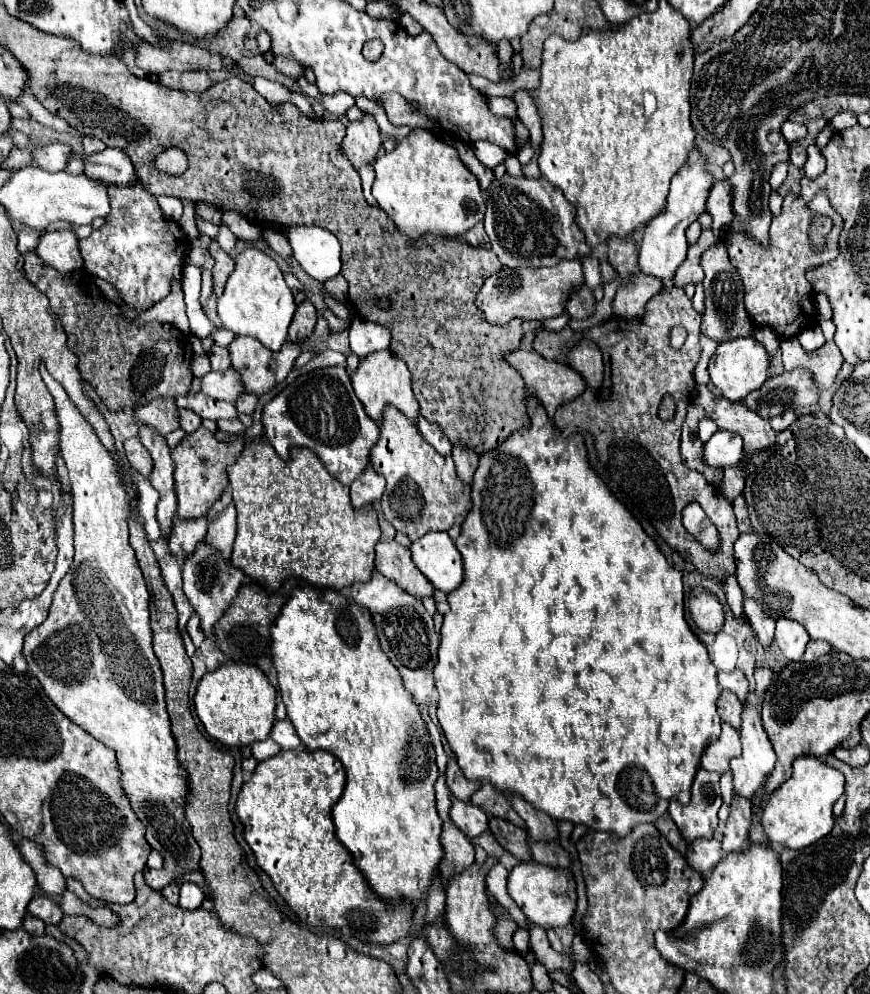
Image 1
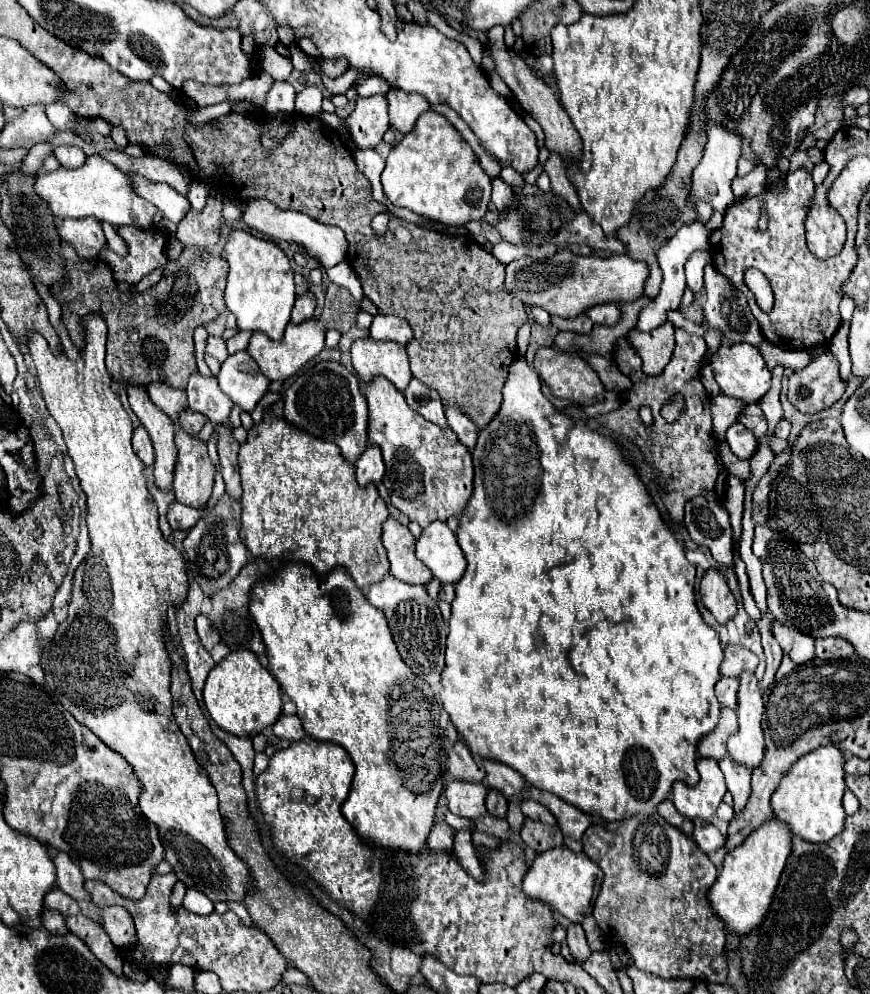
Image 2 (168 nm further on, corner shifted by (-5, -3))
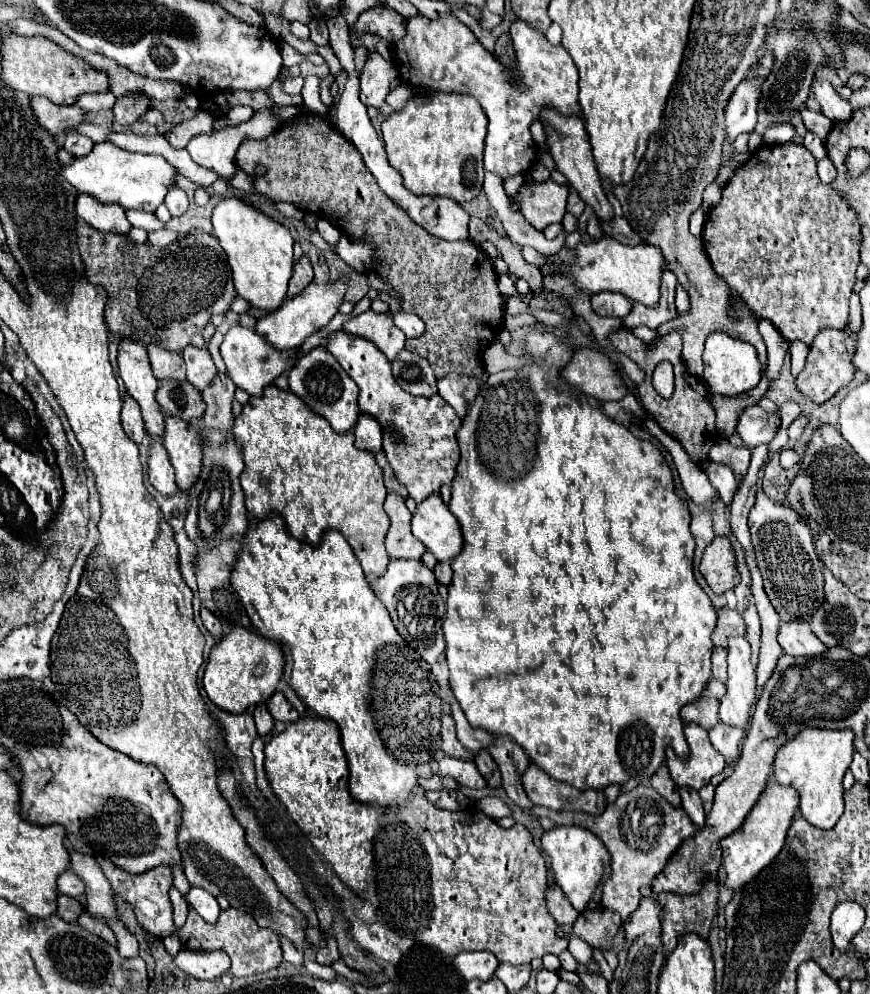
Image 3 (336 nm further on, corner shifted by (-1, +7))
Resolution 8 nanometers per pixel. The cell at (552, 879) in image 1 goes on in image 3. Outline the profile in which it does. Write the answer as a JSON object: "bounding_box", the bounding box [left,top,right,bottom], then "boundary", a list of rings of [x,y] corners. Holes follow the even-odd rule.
{"bounding_box":[542,826,610,912],"boundary":[[[554,826],[552,830],[546,830],[542,836],[542,848],[544,854],[550,856],[550,868],[554,872],[554,878],[570,904],[584,912],[588,908],[588,902],[592,900],[596,888],[604,878],[610,876],[610,854],[602,840],[596,840],[596,836],[580,826]]]}

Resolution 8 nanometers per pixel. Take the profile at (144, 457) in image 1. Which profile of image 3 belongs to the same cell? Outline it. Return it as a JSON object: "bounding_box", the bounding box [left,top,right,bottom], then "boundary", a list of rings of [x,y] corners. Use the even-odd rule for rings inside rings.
{"bounding_box":[120,396,146,444],"boundary":[[[124,396],[124,406],[120,412],[120,420],[122,420],[122,428],[128,434],[128,438],[132,438],[136,444],[142,442],[142,438],[146,436],[146,428],[144,428],[144,420],[140,414],[140,408],[136,404],[136,400],[132,396]]]}

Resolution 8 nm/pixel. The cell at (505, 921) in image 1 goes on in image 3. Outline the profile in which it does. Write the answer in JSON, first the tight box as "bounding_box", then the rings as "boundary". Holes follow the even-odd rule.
{"bounding_box":[264,716,568,964],"boundary":[[[302,716],[296,722],[290,722],[284,732],[272,736],[272,740],[266,744],[264,752],[266,752],[264,766],[266,766],[266,774],[270,778],[270,786],[272,786],[274,794],[280,798],[280,802],[286,806],[290,818],[308,836],[312,846],[332,864],[338,878],[350,890],[354,890],[362,900],[370,900],[372,906],[378,910],[378,916],[384,918],[384,924],[394,928],[394,932],[398,936],[410,936],[410,938],[414,938],[414,940],[418,940],[418,942],[422,942],[426,946],[438,948],[446,956],[456,956],[456,954],[460,954],[464,950],[490,950],[490,952],[496,954],[496,958],[500,962],[510,962],[510,964],[530,964],[532,958],[542,958],[544,954],[550,954],[550,952],[558,956],[562,950],[568,948],[568,938],[564,938],[564,936],[558,938],[558,934],[556,934],[558,924],[552,920],[550,912],[546,910],[544,890],[546,890],[546,882],[548,882],[548,872],[546,872],[544,856],[536,848],[536,844],[532,840],[532,834],[524,824],[516,824],[512,828],[500,828],[496,824],[496,820],[486,816],[476,806],[462,808],[462,810],[456,810],[456,812],[436,808],[434,804],[428,802],[424,790],[418,792],[418,796],[414,796],[404,806],[386,806],[386,808],[382,806],[380,808],[380,804],[364,804],[364,802],[352,800],[350,790],[348,790],[348,762],[344,758],[344,750],[342,750],[342,744],[340,744],[340,732],[338,732],[338,726],[332,720],[326,720],[326,718]]]}

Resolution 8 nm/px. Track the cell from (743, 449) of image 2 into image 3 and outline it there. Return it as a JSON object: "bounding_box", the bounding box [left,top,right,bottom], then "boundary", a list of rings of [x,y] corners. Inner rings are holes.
{"bounding_box":[736,406,780,448],"boundary":[[[748,406],[738,420],[736,432],[744,440],[748,448],[756,448],[758,444],[768,444],[776,434],[780,426],[778,412],[768,412],[762,406]]]}

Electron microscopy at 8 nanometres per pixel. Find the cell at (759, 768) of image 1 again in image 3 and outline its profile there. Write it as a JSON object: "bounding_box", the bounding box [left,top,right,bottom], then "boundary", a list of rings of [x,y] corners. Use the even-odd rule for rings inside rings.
{"bounding_box":[720,636,756,728],"boundary":[[[730,636],[728,638],[728,680],[726,680],[726,694],[720,700],[720,720],[738,728],[746,728],[750,720],[750,708],[756,702],[756,674],[750,662],[750,644],[744,636]]]}

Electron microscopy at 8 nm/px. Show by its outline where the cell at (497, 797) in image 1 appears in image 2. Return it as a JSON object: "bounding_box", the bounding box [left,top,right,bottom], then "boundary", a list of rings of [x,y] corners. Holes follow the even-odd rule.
{"bounding_box":[520,800,554,824],"boundary":[[[524,800],[520,804],[520,808],[522,808],[522,814],[530,820],[538,820],[542,824],[554,824],[554,816],[542,804],[538,804],[534,800]]]}

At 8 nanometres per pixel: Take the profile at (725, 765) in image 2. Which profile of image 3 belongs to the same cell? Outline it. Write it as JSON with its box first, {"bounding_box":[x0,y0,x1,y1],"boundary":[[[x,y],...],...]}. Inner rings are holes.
{"bounding_box":[708,722,744,764],"boundary":[[[718,722],[712,730],[708,730],[712,746],[726,758],[728,764],[734,764],[736,756],[740,754],[740,744],[744,738],[744,730],[736,726],[728,726],[724,722]]]}

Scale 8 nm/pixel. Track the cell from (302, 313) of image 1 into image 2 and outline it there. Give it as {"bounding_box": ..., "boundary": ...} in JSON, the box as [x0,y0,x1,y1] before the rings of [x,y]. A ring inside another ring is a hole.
{"bounding_box":[292,292,316,324],"boundary":[[[306,292],[304,296],[296,298],[294,310],[292,310],[292,322],[302,324],[314,318],[314,308],[316,308],[316,298],[312,292]]]}

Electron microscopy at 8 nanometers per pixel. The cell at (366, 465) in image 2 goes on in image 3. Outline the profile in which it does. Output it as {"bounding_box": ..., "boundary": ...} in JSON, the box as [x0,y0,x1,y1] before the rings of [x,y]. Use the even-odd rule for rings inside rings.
{"bounding_box":[354,414,382,454],"boundary":[[[370,414],[358,416],[354,436],[356,436],[356,448],[360,450],[368,450],[374,454],[382,450],[382,426]]]}

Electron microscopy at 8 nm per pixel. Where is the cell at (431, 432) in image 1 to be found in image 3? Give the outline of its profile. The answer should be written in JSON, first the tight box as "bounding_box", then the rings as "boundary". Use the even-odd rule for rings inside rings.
{"bounding_box":[392,348,436,396],"boundary":[[[404,348],[398,352],[398,356],[392,360],[392,372],[402,390],[416,396],[436,394],[436,376],[428,360],[410,350]]]}

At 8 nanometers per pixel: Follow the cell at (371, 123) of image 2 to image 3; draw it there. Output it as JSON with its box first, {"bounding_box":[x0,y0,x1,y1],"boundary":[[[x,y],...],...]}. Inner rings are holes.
{"bounding_box":[360,52,402,106],"boundary":[[[368,52],[364,70],[360,74],[360,100],[366,106],[382,106],[390,90],[402,84],[396,64],[382,58],[378,52]]]}

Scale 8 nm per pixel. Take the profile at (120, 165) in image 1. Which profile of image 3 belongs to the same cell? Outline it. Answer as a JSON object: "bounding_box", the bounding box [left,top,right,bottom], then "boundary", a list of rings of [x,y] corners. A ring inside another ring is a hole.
{"bounding_box":[164,186,188,216],"boundary":[[[178,186],[168,190],[168,196],[166,196],[164,202],[166,202],[168,210],[172,212],[172,216],[182,216],[182,214],[188,210],[188,198],[186,198],[186,192],[180,190]]]}

